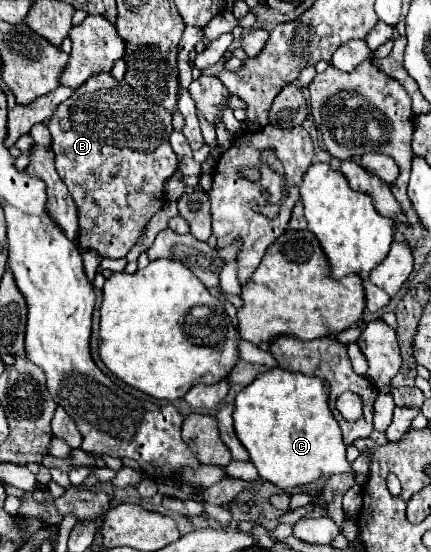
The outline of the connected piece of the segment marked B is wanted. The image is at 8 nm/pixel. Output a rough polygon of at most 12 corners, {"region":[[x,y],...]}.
{"region":[[93,74],[51,120],[81,250],[123,258],[175,174],[171,114]]}

